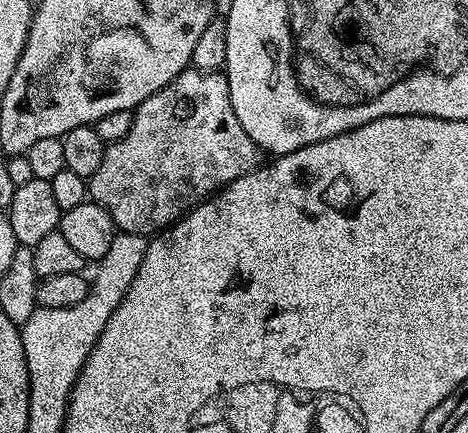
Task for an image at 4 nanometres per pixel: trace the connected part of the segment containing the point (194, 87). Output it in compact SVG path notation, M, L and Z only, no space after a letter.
M188 69L134 108L129 133L125 133L121 141L107 144L101 169L97 169L89 180L89 195L106 209L109 217L113 217L120 232L154 237L160 231L166 231L212 193L255 170L260 166L259 158L258 145L249 133L245 133L245 129L241 129L237 113L233 113L226 74Z

